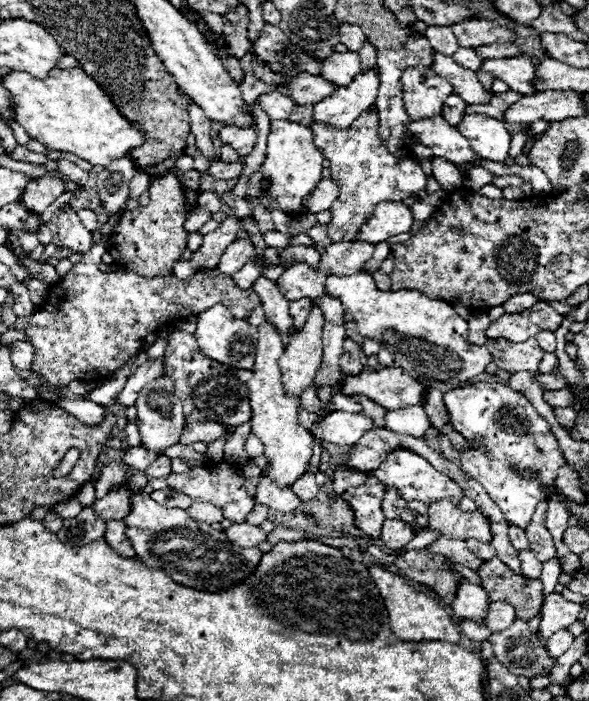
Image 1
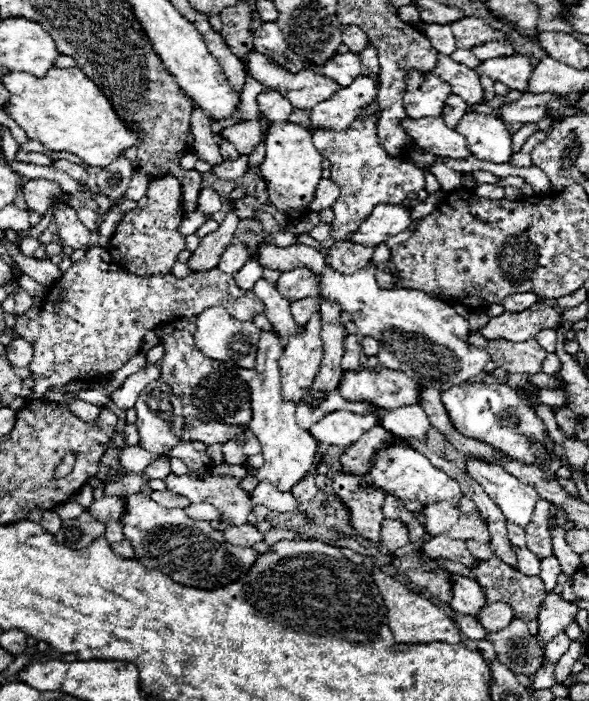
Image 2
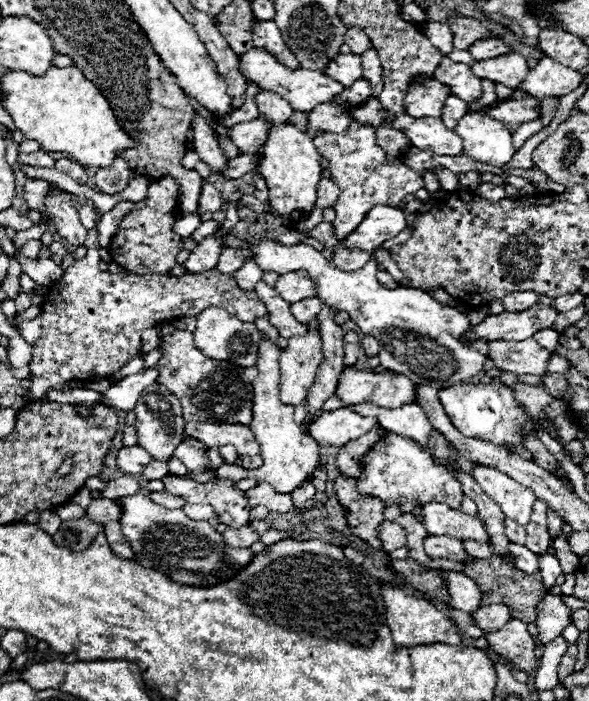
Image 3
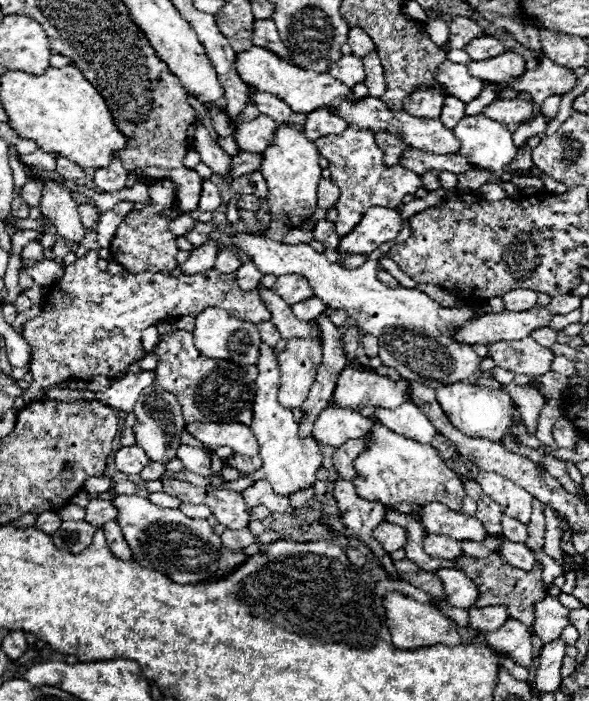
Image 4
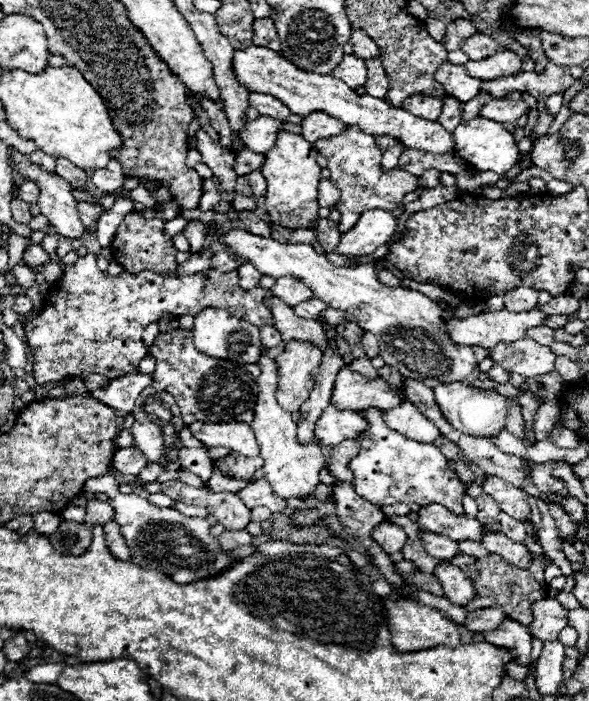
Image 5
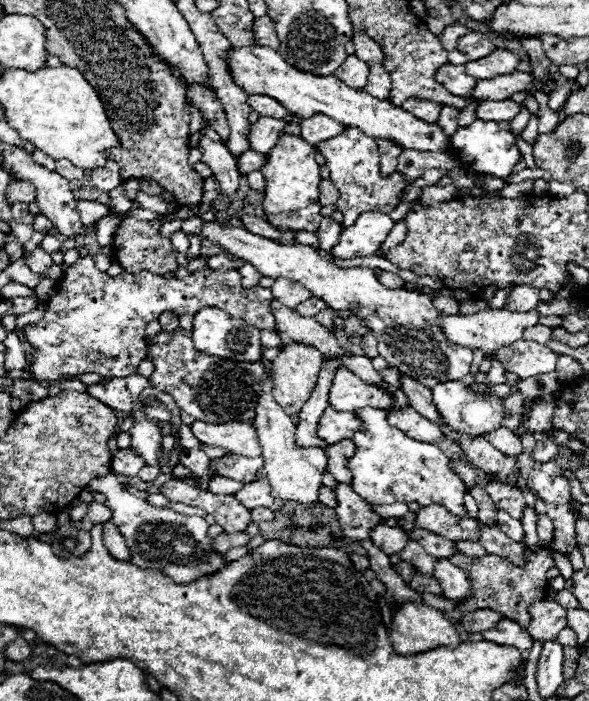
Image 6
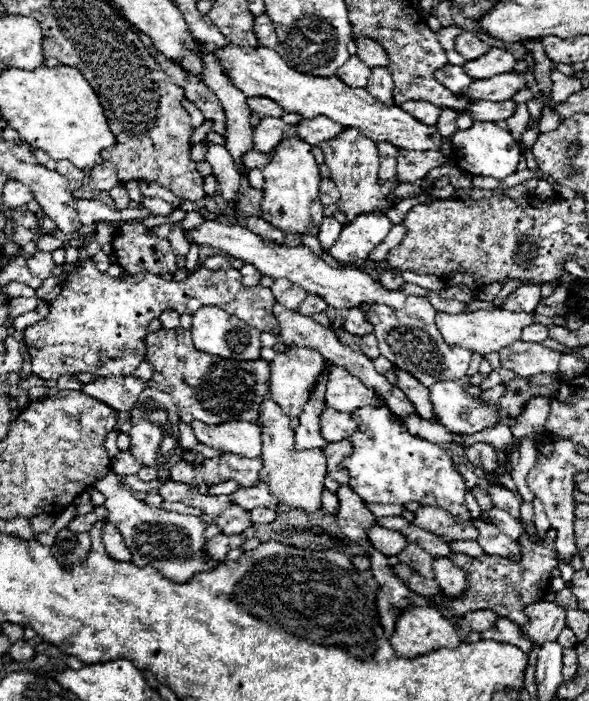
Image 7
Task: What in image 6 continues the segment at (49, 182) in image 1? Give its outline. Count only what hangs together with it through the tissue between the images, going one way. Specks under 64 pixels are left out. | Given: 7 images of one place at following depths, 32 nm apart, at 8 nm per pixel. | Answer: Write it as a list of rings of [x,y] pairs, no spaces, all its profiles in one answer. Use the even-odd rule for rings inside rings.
[[[12,180],[8,190],[6,190],[6,200],[8,204],[12,206],[14,202],[34,202],[36,200],[36,190],[32,184],[26,184],[26,182],[16,182]]]

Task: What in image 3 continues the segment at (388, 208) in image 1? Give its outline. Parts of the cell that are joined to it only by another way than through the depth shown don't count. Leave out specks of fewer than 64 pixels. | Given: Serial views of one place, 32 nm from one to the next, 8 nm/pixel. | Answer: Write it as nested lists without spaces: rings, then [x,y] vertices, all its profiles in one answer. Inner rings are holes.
[[[374,206],[362,220],[362,224],[346,236],[342,242],[346,248],[362,248],[376,250],[382,242],[394,238],[408,226],[408,220],[402,208],[392,206]]]

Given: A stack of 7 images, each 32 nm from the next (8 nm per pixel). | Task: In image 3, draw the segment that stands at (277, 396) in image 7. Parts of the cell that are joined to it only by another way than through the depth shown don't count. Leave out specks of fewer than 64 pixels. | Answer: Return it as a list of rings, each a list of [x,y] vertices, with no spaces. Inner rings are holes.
[[[318,320],[308,322],[310,334],[288,340],[288,346],[280,354],[280,398],[284,404],[300,406],[314,382],[318,364],[322,362],[322,340]]]

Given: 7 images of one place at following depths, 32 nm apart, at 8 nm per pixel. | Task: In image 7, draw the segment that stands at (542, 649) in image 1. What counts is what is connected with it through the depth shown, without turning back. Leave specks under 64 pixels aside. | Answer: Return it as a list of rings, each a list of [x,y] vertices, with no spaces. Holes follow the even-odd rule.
[[[498,618],[498,622],[490,628],[490,630],[484,630],[480,632],[480,636],[484,640],[494,640],[494,642],[506,642],[506,644],[512,644],[512,646],[518,646],[522,648],[522,652],[530,652],[532,644],[530,640],[526,640],[522,634],[520,634],[520,628],[510,622],[510,620],[504,620],[504,618]]]

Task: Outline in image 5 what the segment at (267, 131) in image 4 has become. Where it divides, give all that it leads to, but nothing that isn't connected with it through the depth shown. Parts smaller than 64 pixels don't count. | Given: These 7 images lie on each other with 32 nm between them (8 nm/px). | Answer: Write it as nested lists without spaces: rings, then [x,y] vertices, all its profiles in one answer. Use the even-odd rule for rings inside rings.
[[[260,116],[254,122],[246,124],[246,128],[240,132],[240,138],[244,140],[248,150],[264,154],[276,144],[276,136],[278,136],[282,124],[284,122],[272,120],[270,116]]]

